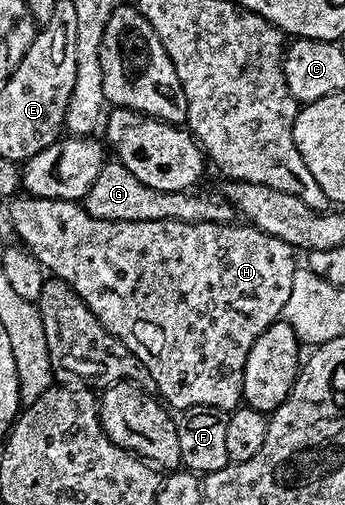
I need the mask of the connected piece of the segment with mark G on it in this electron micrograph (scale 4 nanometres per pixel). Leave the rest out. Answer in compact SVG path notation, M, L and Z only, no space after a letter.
M118 160L107 161L99 178L82 199L84 210L95 219L111 222L232 222L234 211L229 202L212 198L198 198L194 192L166 192L155 190L136 176Z

